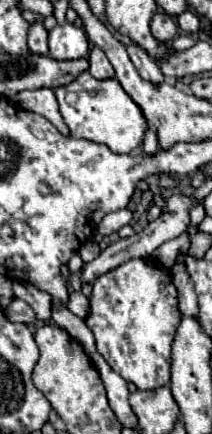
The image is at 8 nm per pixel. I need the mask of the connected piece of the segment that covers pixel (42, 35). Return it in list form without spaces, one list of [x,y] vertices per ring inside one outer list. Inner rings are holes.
[[[42,21],[30,23],[28,47],[30,47],[32,53],[48,53],[48,31],[42,25]]]

